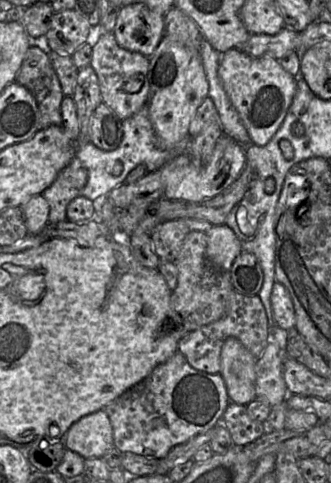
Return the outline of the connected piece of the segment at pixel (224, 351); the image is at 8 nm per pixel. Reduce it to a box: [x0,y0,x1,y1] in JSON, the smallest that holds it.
[221,337,257,405]

